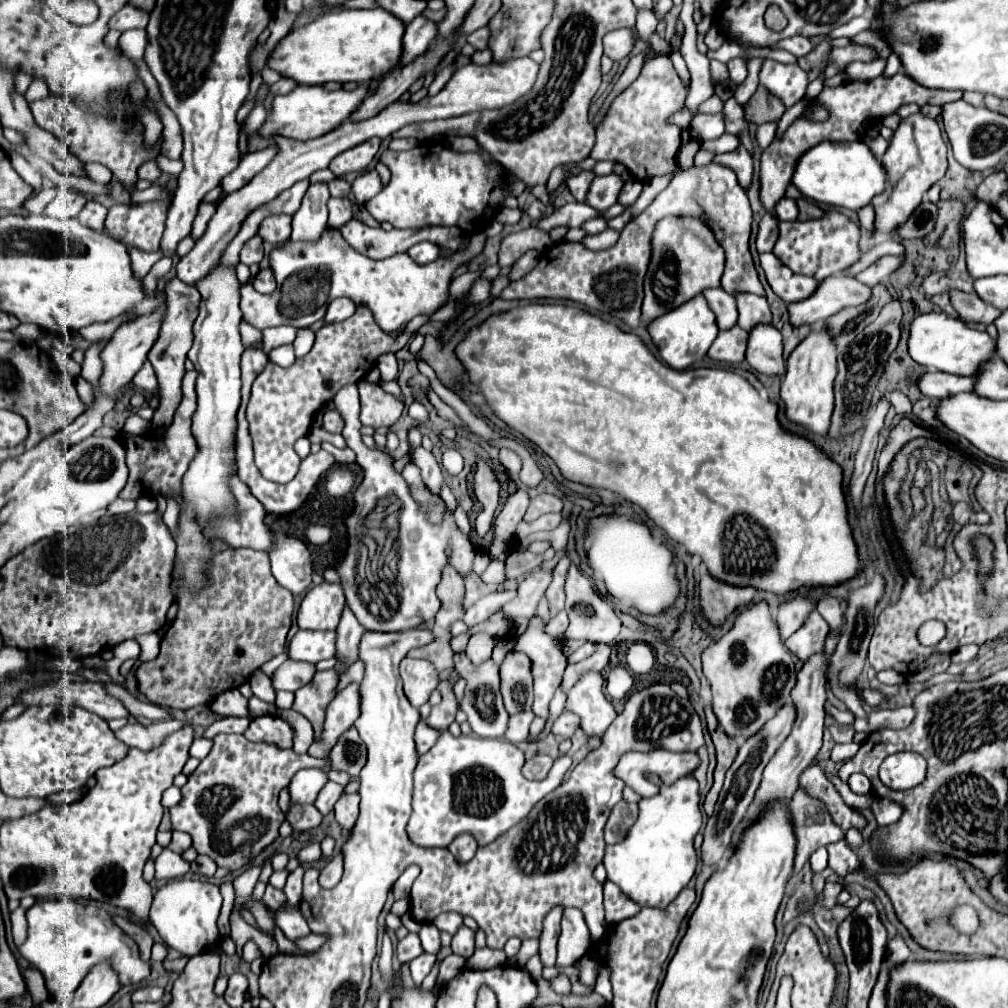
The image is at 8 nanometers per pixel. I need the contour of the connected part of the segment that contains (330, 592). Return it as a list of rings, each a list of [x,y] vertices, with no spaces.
[[[322,582],[306,592],[298,608],[298,628],[302,630],[334,630],[342,614],[344,592],[340,584]]]

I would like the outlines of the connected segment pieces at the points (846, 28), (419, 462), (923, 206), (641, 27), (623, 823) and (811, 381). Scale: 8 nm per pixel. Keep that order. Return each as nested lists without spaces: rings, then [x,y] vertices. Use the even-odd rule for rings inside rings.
[[[863,14],[862,16],[854,18],[852,21],[834,28],[828,35],[831,39],[847,37],[852,38],[861,31],[870,28],[872,25],[872,16],[869,14]]]
[[[418,446],[418,448],[412,448],[412,450],[410,450],[410,458],[412,458],[412,462],[420,468],[422,482],[424,482],[432,492],[438,492],[440,482],[444,480],[444,474],[442,474],[436,458],[432,456],[432,452],[426,452],[422,446]]]
[[[922,200],[920,206],[910,214],[910,218],[898,226],[900,238],[922,238],[926,236],[936,222],[936,204]]]
[[[639,11],[636,17],[636,29],[642,39],[648,46],[649,38],[655,32],[659,21],[653,11]]]
[[[618,802],[608,818],[608,824],[604,828],[604,836],[606,836],[606,844],[614,844],[618,840],[622,840],[630,828],[630,824],[634,822],[634,816],[638,816],[638,804],[632,802]]]
[[[816,326],[816,330],[806,340],[802,340],[786,360],[786,374],[782,378],[780,388],[786,418],[794,424],[800,424],[812,434],[826,436],[834,408],[834,376],[836,376],[834,340],[830,340],[830,334],[822,326]]]

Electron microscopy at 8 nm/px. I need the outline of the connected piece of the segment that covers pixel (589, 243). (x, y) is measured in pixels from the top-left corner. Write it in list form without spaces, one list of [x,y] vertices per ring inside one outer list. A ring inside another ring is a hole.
[[[604,230],[600,234],[586,236],[584,240],[580,240],[580,244],[586,246],[588,250],[594,250],[594,252],[608,250],[608,248],[612,248],[618,242],[618,236],[620,236],[620,232],[616,232],[616,230]]]

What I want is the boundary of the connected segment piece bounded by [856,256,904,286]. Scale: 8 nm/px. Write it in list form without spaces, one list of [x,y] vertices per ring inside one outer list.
[[[882,256],[872,266],[862,270],[860,274],[856,274],[856,280],[866,286],[876,286],[882,280],[886,280],[896,268],[900,268],[902,262],[904,262],[904,256]]]

